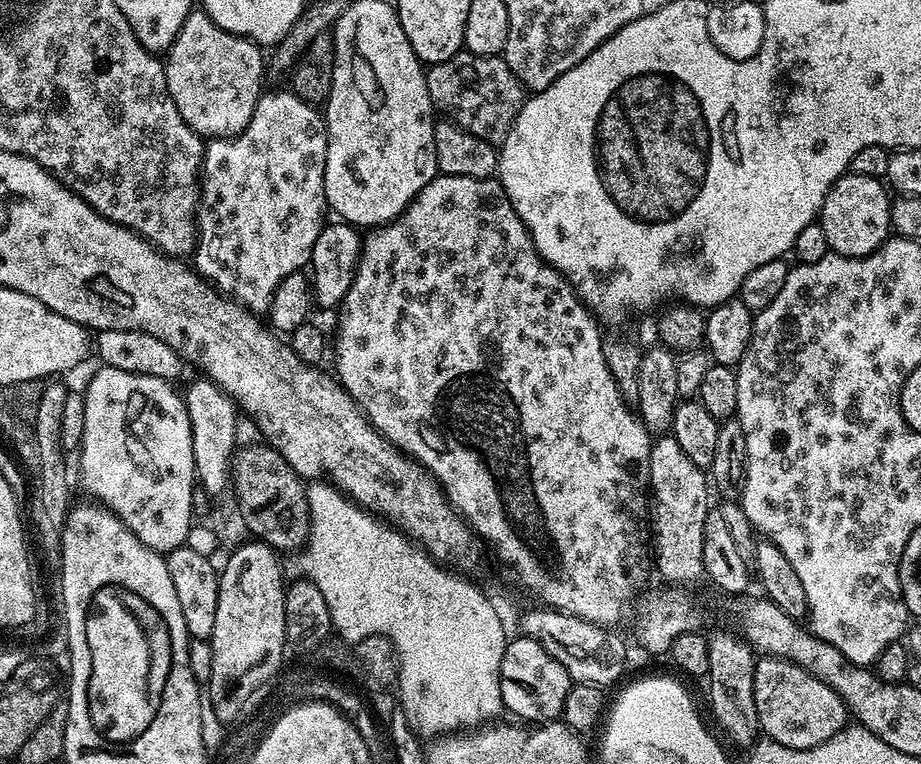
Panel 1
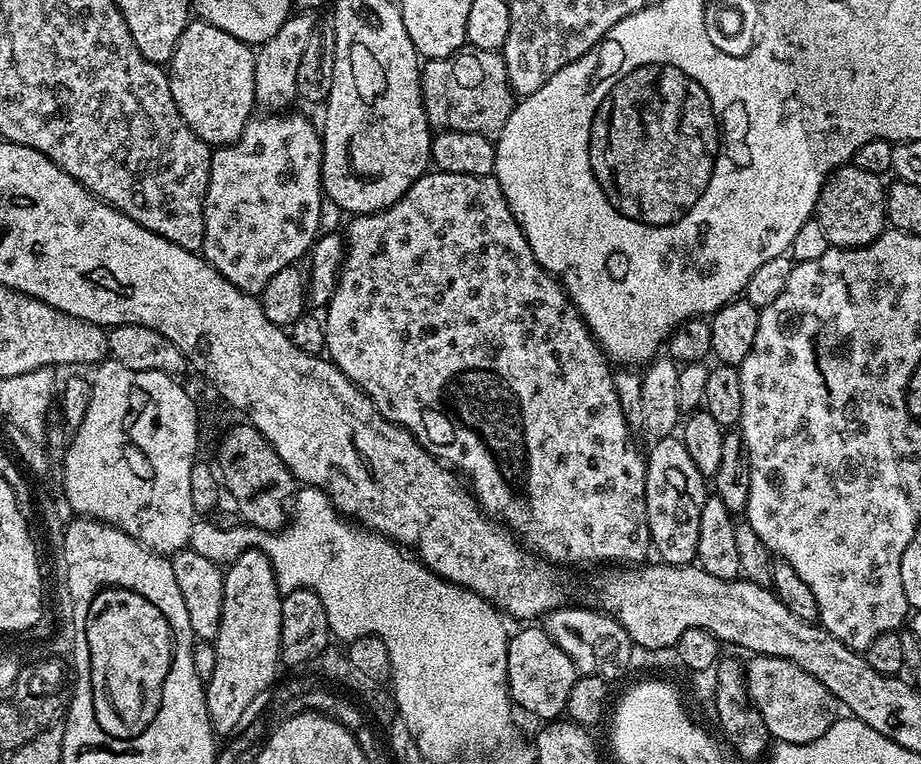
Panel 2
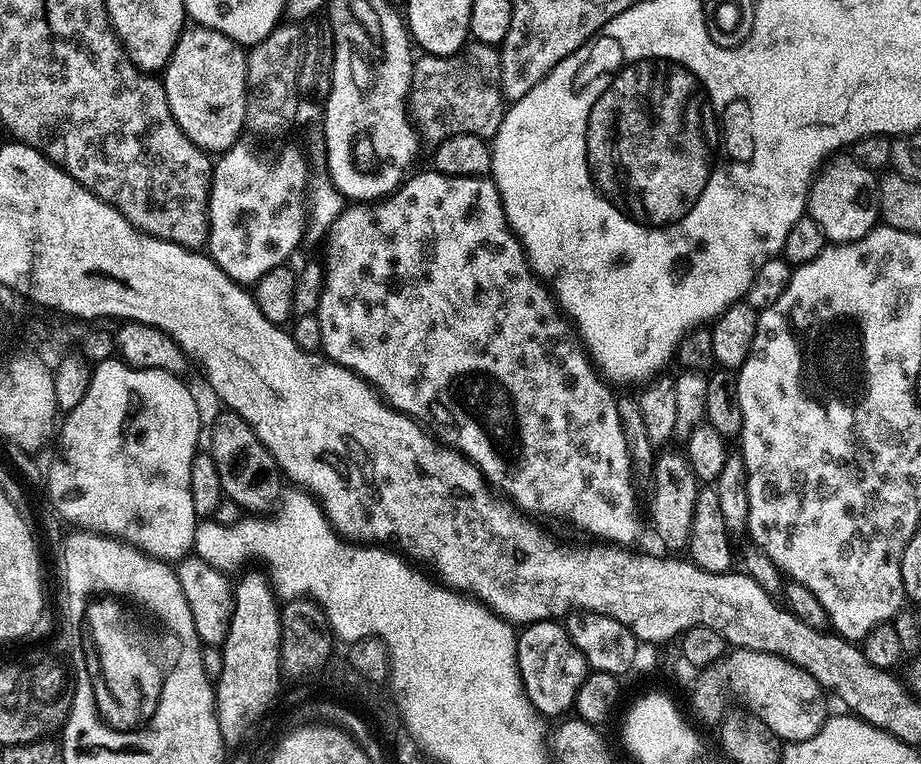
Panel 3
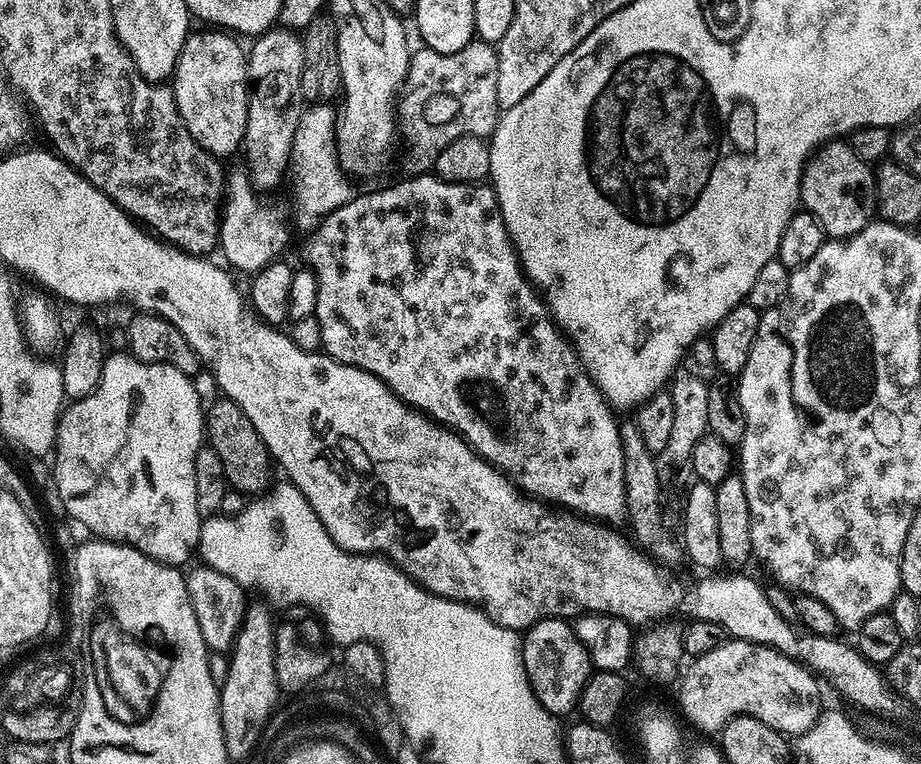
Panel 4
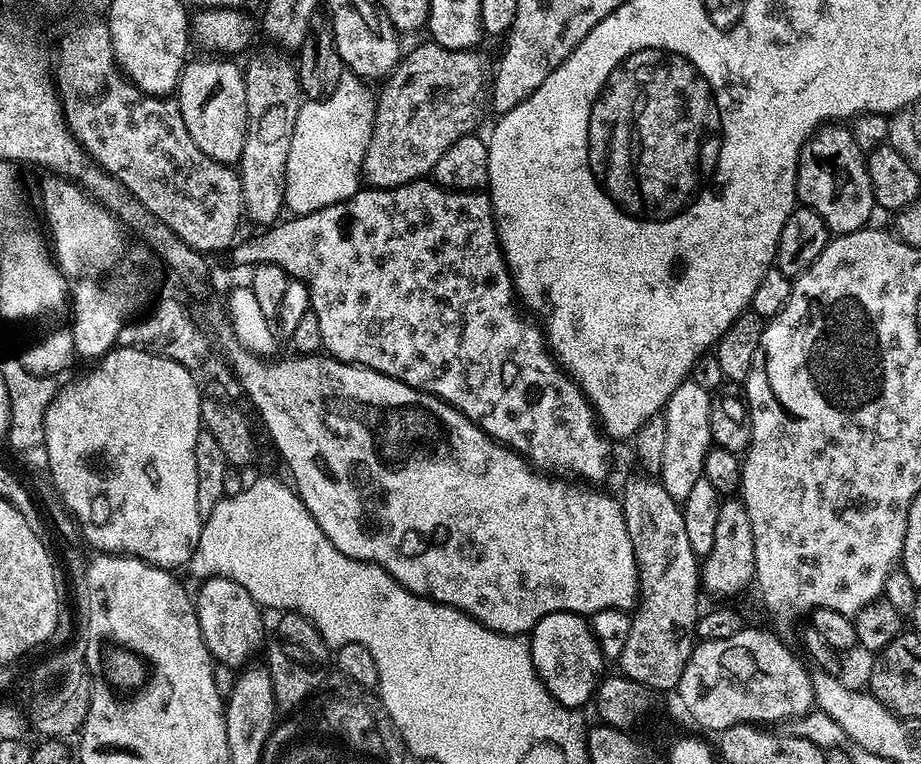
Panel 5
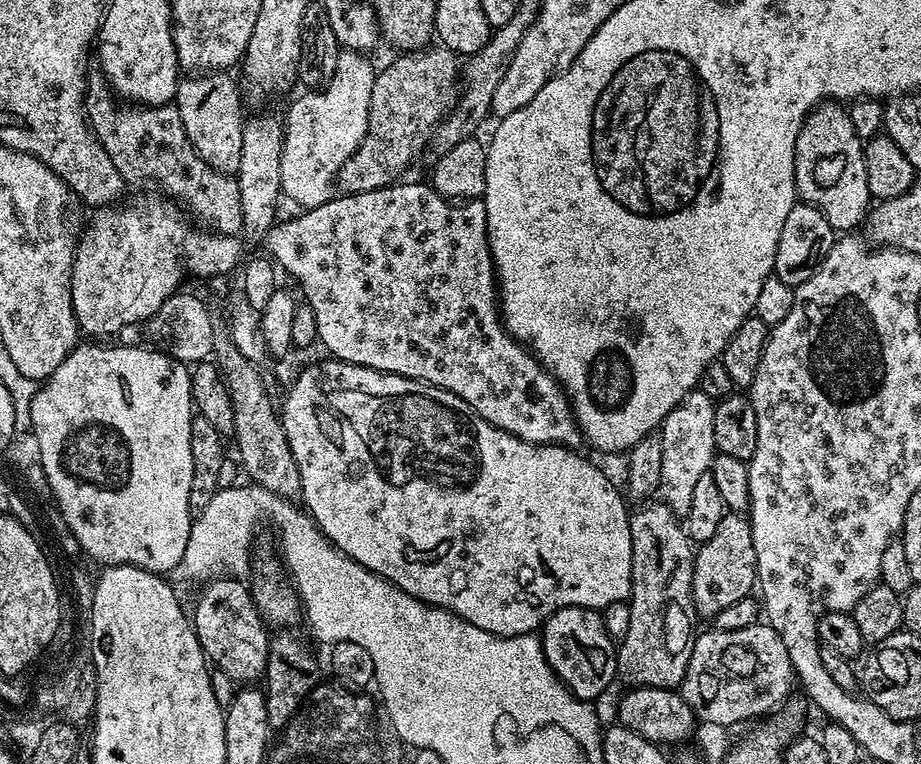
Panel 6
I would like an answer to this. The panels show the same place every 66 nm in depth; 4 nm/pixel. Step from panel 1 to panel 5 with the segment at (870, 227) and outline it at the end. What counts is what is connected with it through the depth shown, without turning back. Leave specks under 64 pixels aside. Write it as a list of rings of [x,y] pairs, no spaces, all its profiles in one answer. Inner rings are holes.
[[[825,123],[804,143],[796,163],[796,199],[803,207],[813,208],[832,234],[857,232],[869,223],[868,211],[876,208],[876,199],[868,181],[868,161],[854,142],[851,127]]]

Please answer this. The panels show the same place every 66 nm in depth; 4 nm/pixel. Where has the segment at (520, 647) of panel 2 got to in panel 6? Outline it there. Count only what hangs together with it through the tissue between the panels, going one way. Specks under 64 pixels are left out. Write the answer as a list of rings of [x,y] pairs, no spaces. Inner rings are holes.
[[[570,606],[558,610],[542,625],[542,643],[552,673],[580,700],[596,702],[617,679],[617,645],[606,634],[604,617],[597,609]]]

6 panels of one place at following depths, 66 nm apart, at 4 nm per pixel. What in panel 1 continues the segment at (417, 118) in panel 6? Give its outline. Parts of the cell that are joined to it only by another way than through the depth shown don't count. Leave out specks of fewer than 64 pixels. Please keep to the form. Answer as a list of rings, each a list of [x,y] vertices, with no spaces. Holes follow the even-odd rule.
[[[461,50],[446,62],[431,65],[426,75],[430,98],[439,111],[440,108],[444,111],[441,113],[456,112],[452,113],[456,123],[488,144],[499,146],[504,143],[524,104],[526,89],[512,73],[510,66],[506,66],[503,55],[479,56]]]

